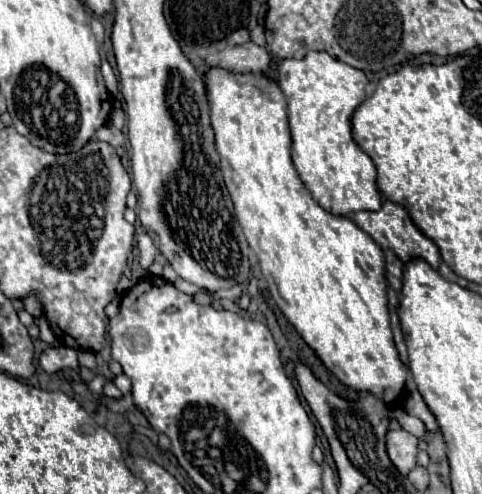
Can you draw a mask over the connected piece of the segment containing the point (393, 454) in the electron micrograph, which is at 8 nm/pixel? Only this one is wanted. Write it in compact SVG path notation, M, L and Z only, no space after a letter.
M390 430L386 434L386 452L392 460L392 464L402 472L404 476L416 466L416 454L418 454L418 438L408 434L406 430Z

